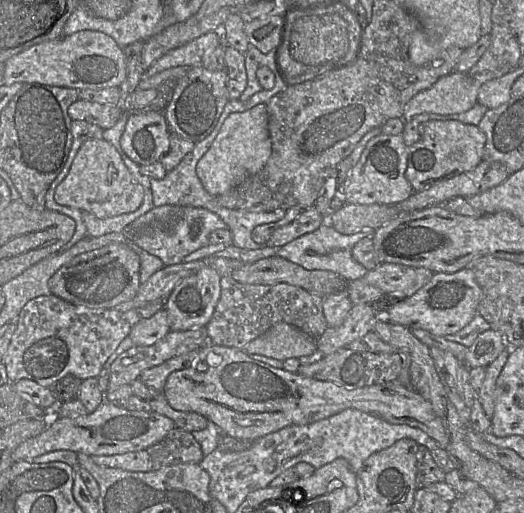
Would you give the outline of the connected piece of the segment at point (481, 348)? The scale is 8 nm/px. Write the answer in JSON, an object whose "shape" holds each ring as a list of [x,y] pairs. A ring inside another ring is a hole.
{"shape":[[[491,327],[482,332],[471,346],[465,356],[464,363],[469,367],[487,367],[506,348],[506,341],[502,334]]]}

